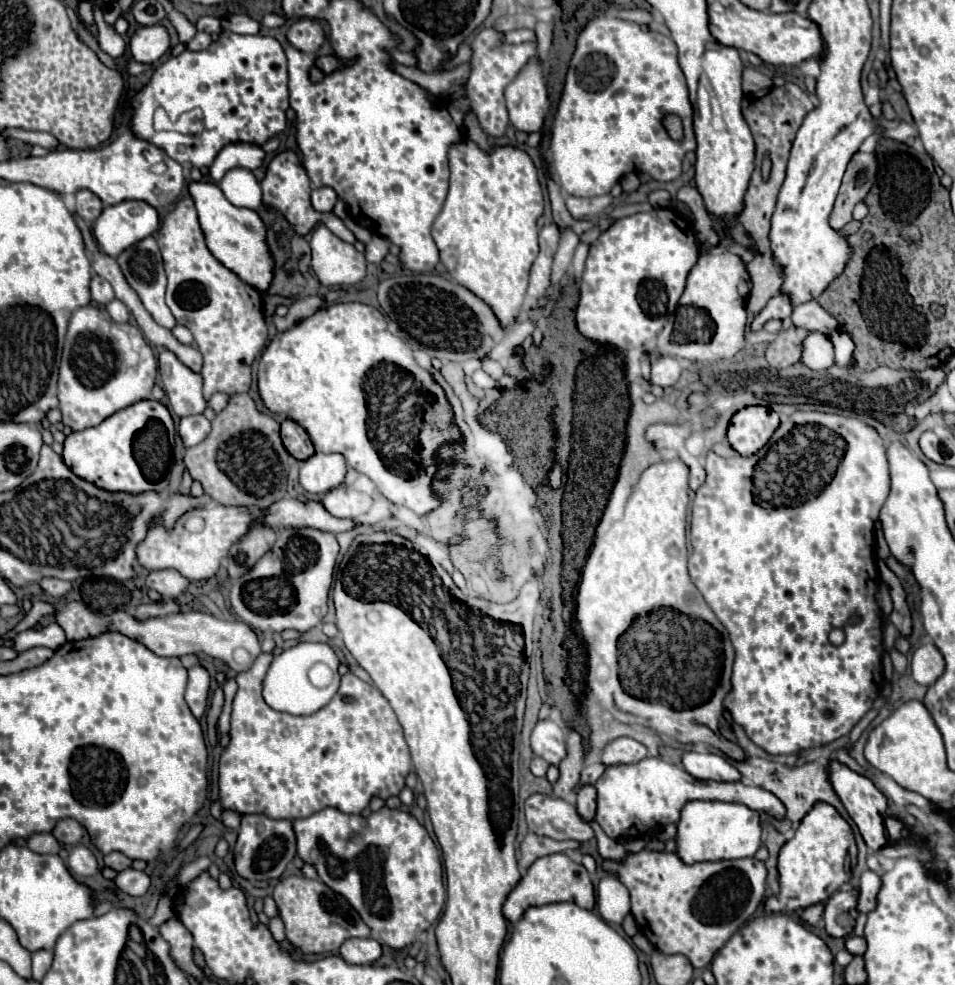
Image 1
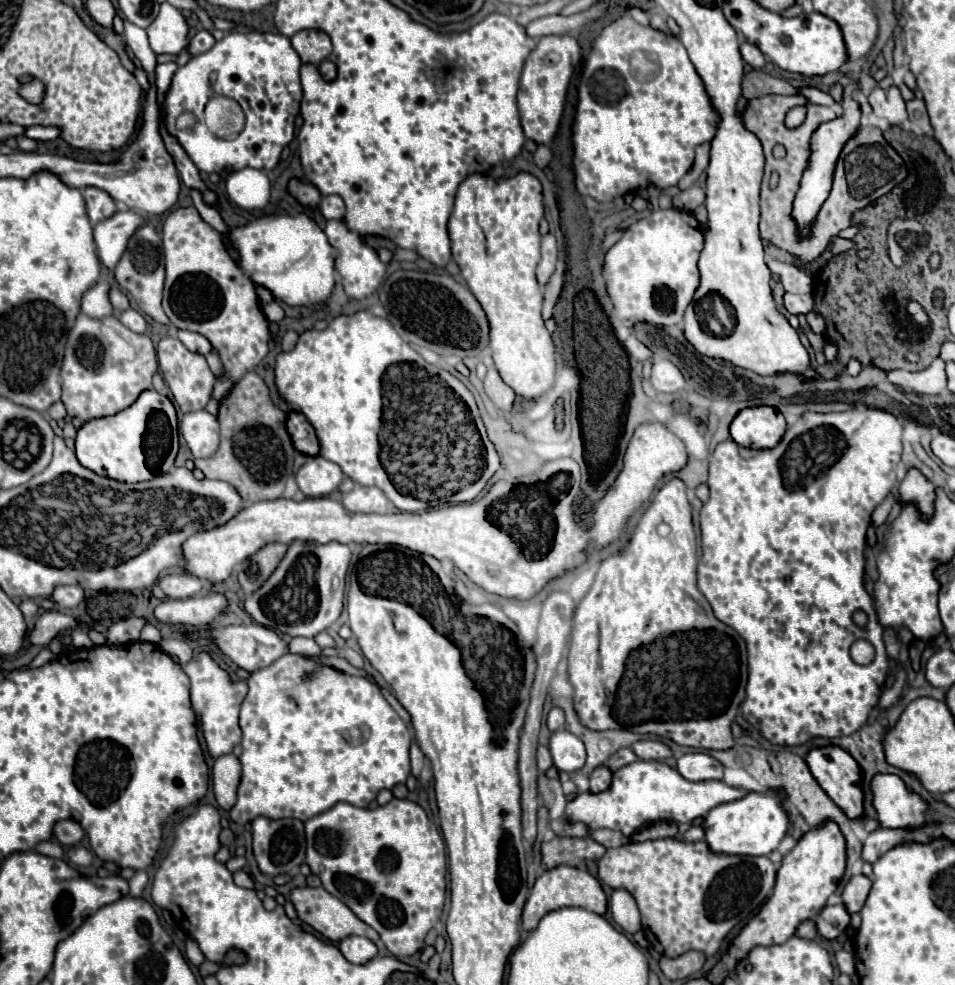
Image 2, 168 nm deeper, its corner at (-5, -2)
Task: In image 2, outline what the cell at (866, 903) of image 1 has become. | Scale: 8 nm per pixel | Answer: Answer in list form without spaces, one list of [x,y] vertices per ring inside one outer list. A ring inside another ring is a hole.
[[[858,874],[858,876],[854,876],[854,878],[846,884],[846,888],[844,888],[844,892],[842,892],[842,904],[846,906],[846,910],[848,910],[850,914],[860,912],[862,904],[866,902],[868,892],[870,892],[870,878],[866,878],[864,874]]]

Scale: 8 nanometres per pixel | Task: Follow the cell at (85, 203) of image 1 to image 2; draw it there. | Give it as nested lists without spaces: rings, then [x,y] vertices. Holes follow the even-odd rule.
[[[84,188],[82,190],[82,196],[86,200],[86,208],[88,208],[88,216],[92,222],[100,222],[100,220],[106,220],[110,218],[112,214],[116,214],[116,204],[112,200],[110,194],[106,194],[104,190],[100,188]]]

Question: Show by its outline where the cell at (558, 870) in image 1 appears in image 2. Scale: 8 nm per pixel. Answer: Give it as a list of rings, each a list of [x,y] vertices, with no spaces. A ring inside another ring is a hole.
[[[570,866],[552,868],[548,872],[544,872],[536,880],[536,884],[534,884],[534,888],[532,888],[530,896],[528,896],[528,902],[526,902],[524,914],[522,914],[524,930],[532,932],[538,926],[538,922],[540,922],[540,918],[544,914],[560,910],[560,908],[566,908],[566,906],[580,906],[580,908],[586,908],[590,912],[596,912],[596,914],[604,916],[606,908],[608,908],[608,900],[606,900],[606,894],[604,894],[600,882],[592,874],[582,872],[578,868],[570,868]]]

